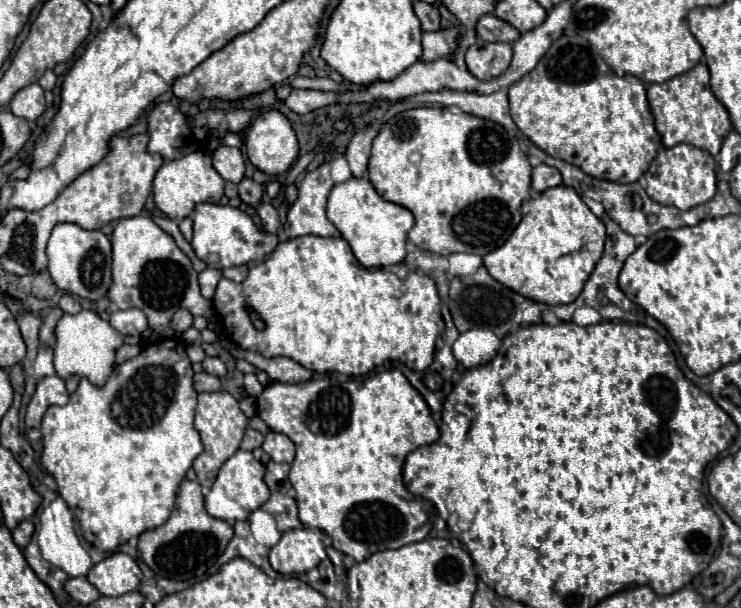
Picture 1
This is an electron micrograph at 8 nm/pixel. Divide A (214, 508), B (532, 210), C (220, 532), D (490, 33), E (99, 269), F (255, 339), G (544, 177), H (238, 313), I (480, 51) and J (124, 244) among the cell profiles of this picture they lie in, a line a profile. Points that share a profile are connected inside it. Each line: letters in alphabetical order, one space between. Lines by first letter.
A
B
C
D
E
F H
G
I
J

